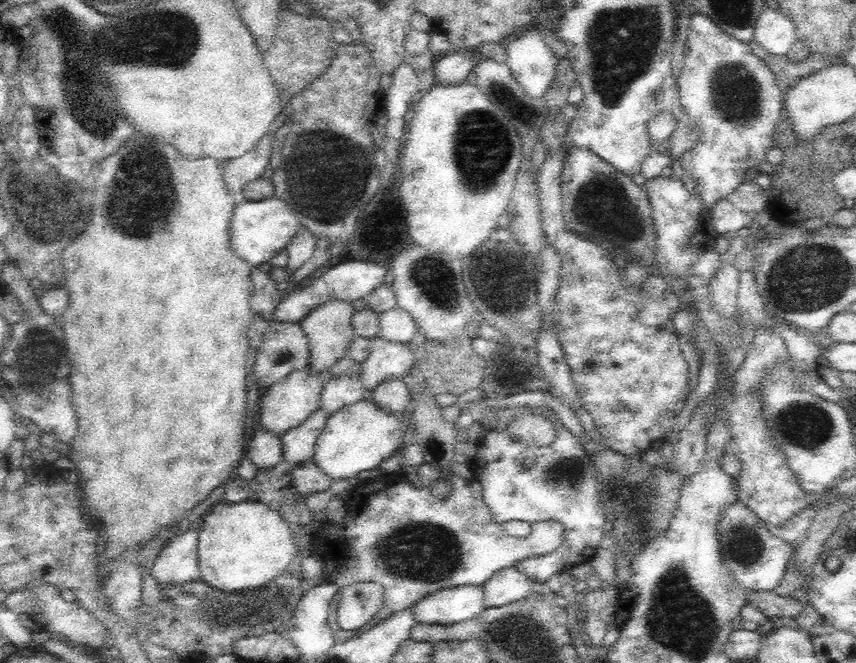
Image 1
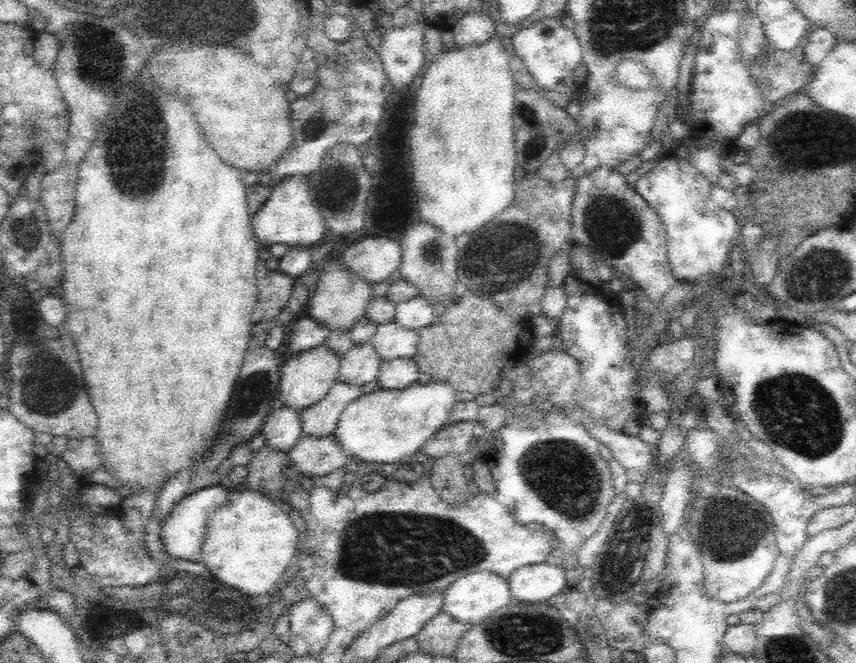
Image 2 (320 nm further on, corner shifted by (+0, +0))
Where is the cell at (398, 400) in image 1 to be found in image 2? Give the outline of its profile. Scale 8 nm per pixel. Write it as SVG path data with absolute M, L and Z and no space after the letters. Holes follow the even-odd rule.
M414 357L383 361L377 376L378 388L385 391L408 388L418 380L418 373Z

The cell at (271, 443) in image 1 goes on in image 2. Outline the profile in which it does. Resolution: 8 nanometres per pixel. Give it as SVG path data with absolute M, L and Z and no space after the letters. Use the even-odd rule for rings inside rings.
M278 404L266 416L260 434L265 436L266 446L287 454L303 435L300 413L284 404Z

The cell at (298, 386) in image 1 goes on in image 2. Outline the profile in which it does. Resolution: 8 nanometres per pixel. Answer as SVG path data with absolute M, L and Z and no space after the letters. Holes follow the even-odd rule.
M320 345L301 353L284 354L280 370L278 404L284 404L298 412L322 400L330 387L337 381L340 357L326 345Z

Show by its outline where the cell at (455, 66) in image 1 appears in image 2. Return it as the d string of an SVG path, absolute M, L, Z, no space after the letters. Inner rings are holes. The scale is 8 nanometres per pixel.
M482 12L468 13L454 23L451 32L456 48L478 46L496 36L495 24Z

